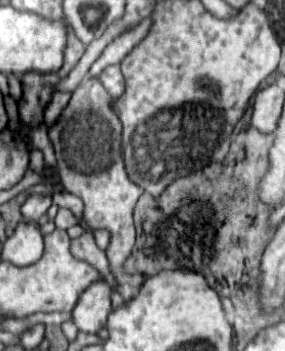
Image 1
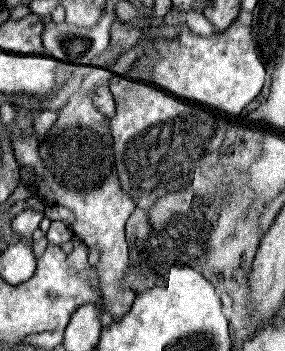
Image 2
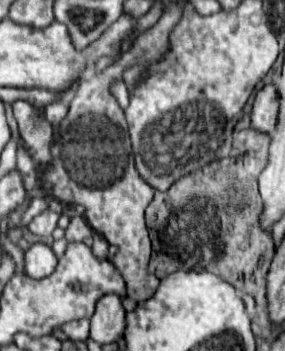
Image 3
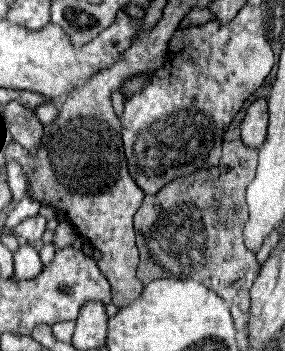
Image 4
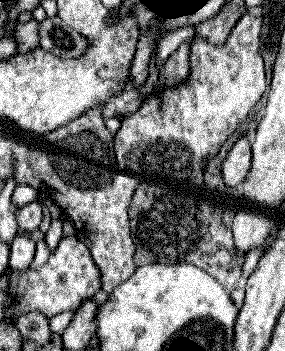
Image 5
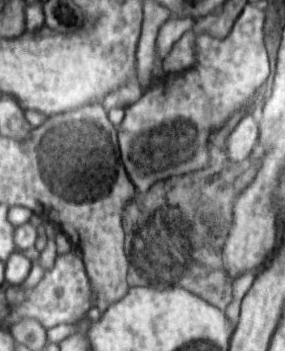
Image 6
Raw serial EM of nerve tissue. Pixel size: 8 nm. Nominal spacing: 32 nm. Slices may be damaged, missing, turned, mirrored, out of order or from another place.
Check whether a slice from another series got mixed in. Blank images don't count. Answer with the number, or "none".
none

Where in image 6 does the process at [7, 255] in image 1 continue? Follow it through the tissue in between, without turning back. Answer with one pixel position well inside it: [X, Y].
[17, 268]

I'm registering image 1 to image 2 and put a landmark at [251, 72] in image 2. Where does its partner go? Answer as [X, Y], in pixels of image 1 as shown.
[266, 50]

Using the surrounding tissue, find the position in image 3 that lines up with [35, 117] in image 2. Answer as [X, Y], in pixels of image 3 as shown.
[48, 111]

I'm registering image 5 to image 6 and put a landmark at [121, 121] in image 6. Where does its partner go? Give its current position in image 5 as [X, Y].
[118, 131]

